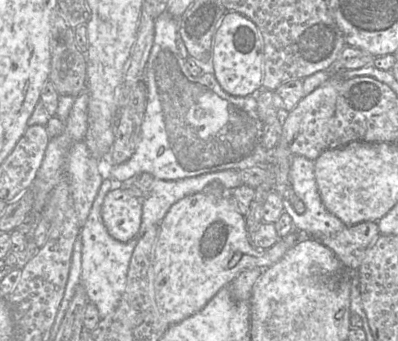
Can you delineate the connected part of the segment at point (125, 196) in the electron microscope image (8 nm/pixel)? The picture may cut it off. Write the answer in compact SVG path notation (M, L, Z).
M122 189L107 193L101 210L108 233L117 241L127 243L139 232L142 222L142 200Z

